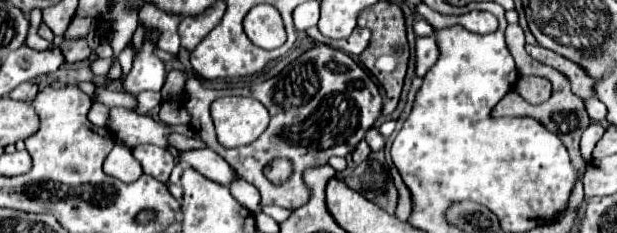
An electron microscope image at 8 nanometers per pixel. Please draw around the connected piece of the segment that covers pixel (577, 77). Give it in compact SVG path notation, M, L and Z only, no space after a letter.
M526 43L526 51L528 55L532 55L534 59L558 69L560 73L564 73L570 81L572 81L572 91L580 97L594 97L594 83L592 77L588 77L588 73L584 73L584 69L580 69L580 65L576 65L574 61L568 61L566 57L560 57L556 53L552 53L550 49L544 49L540 45L528 45Z

